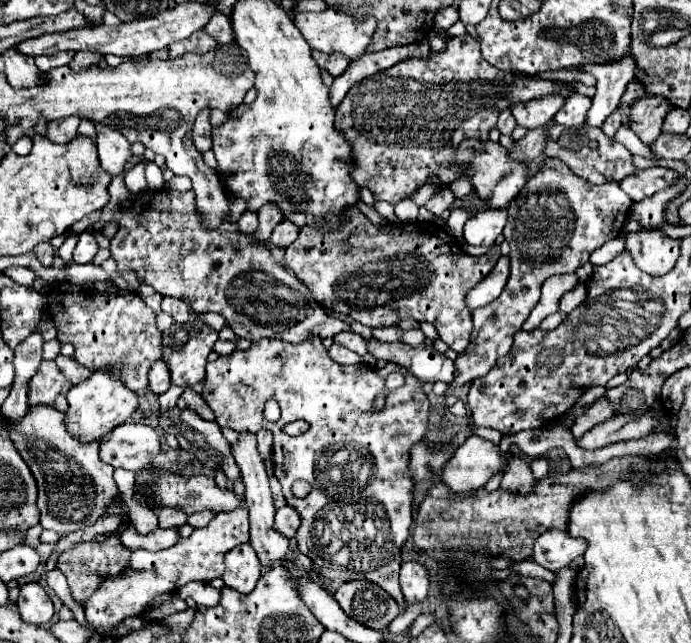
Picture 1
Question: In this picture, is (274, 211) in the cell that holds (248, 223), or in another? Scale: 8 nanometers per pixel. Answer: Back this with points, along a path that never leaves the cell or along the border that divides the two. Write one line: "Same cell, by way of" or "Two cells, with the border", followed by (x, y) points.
Two cells, with the border (253, 234), (258, 230), (258, 212)

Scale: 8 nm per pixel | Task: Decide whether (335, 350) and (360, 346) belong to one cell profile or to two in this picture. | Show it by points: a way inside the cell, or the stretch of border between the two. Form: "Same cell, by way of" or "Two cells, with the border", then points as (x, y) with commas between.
Two cells, with the border (334, 342), (339, 343), (340, 345), (345, 345), (346, 347), (348, 347), (348, 349), (354, 351), (354, 353), (357, 353), (358, 355), (362, 356)

